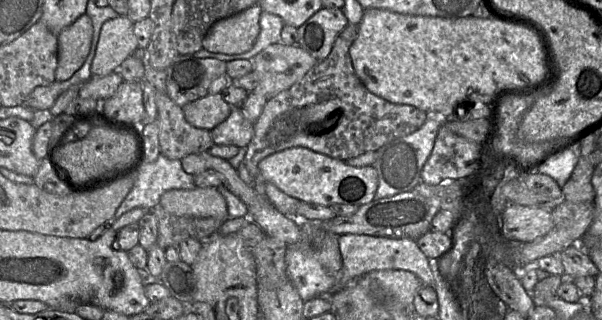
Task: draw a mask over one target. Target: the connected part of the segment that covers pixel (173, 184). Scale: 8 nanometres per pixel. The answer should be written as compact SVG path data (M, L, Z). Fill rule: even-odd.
M162 154L152 163L143 163L135 174L132 189L116 210L115 219L133 208L152 210L163 193L171 189L191 190L196 186L193 176L186 173L181 160L169 159Z

